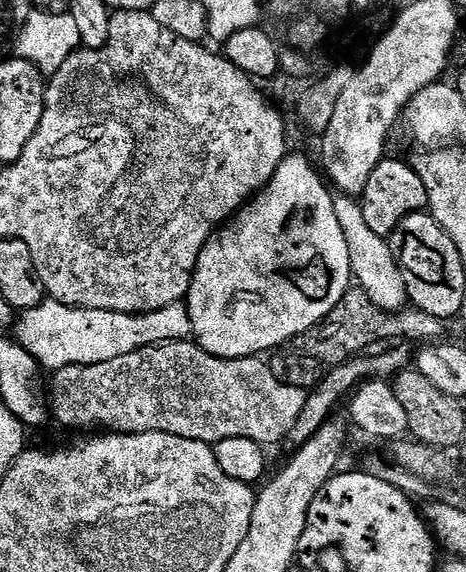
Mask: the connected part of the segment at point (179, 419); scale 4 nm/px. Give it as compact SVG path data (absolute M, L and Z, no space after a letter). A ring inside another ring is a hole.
M174 340L168 344L149 344L145 348L135 350L131 354L123 354L119 358L111 358L111 362L99 362L98 364L76 364L66 368L58 368L52 373L49 380L49 404L47 412L53 416L65 428L101 428L97 430L108 430L113 434L124 434L127 432L162 432L171 434L179 438L194 440L202 446L212 446L226 440L227 438L247 438L251 442L268 446L277 444L292 428L298 427L299 421L305 411L305 400L307 397L306 389L287 386L279 382L268 371L257 372L258 361L253 358L244 360L224 360L218 356L207 354L203 349L197 347L196 343L186 342L185 340Z

